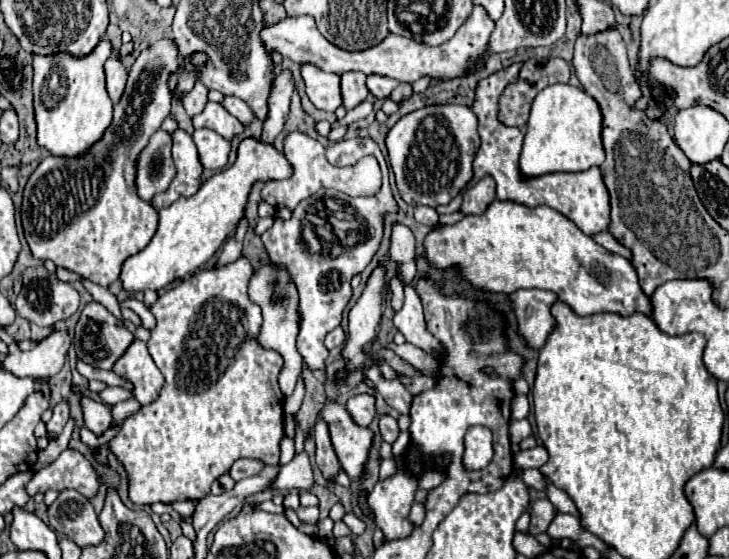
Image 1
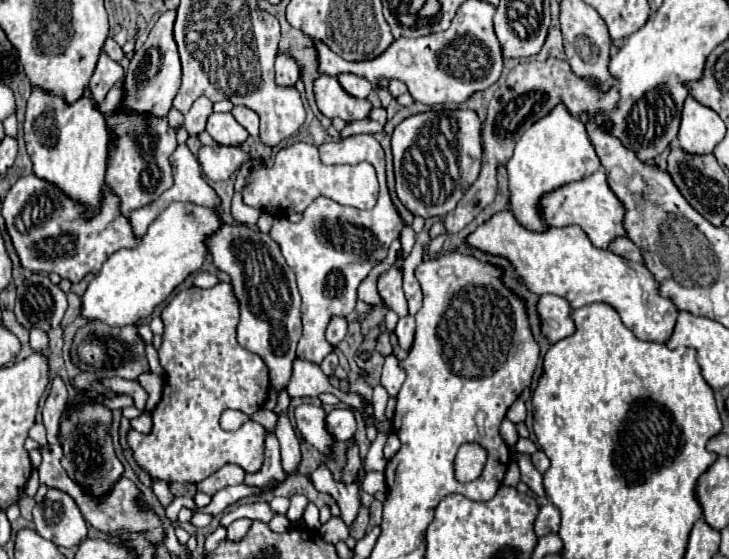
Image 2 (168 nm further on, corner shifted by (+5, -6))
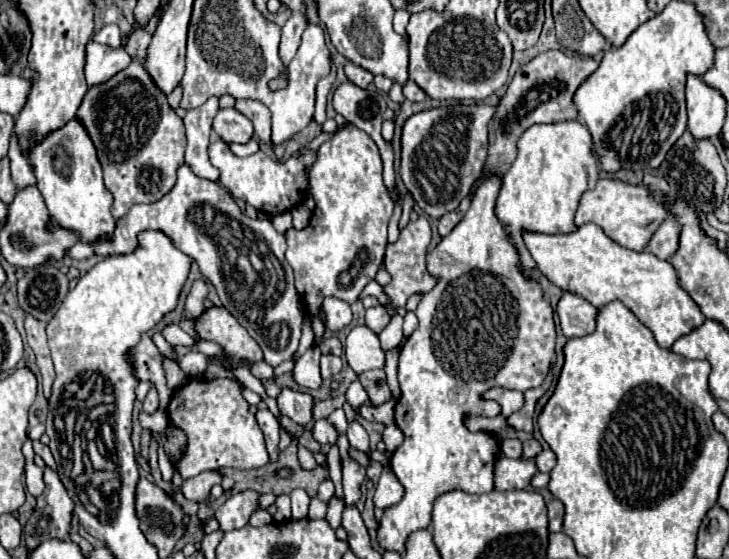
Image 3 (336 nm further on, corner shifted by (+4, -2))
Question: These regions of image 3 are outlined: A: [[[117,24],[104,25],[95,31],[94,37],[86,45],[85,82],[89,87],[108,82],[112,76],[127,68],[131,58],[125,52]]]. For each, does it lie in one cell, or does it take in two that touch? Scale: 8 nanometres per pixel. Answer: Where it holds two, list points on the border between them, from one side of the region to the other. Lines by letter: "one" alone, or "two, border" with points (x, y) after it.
A: two, border (91, 39), (115, 48), (122, 47)

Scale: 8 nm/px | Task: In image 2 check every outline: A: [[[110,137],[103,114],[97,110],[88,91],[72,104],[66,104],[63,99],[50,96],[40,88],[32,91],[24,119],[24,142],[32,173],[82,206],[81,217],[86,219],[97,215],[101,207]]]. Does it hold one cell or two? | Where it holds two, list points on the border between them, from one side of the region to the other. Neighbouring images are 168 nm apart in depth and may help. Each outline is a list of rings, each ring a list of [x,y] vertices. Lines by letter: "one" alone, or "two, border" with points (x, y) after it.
A: one

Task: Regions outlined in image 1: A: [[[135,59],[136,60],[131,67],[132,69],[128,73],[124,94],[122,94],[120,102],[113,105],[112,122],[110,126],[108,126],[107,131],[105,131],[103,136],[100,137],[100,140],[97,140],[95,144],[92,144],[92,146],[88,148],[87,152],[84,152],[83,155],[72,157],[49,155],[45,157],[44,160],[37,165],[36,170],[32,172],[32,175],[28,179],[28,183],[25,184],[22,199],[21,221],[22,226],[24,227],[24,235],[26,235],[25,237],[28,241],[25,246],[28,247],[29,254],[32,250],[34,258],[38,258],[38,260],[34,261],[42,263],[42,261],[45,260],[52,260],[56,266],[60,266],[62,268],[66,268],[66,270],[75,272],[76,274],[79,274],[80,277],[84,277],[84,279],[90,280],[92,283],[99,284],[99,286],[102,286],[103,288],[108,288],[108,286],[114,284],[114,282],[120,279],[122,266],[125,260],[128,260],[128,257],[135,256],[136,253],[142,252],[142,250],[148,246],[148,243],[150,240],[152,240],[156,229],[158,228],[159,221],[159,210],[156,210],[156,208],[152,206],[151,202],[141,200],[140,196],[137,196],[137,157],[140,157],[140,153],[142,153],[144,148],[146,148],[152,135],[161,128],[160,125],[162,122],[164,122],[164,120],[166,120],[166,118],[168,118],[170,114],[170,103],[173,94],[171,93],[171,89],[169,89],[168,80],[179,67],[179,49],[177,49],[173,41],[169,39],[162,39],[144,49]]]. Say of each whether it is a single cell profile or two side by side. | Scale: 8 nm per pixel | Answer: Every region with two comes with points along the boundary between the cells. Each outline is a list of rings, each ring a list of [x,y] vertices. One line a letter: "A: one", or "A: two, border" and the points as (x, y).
A: one

